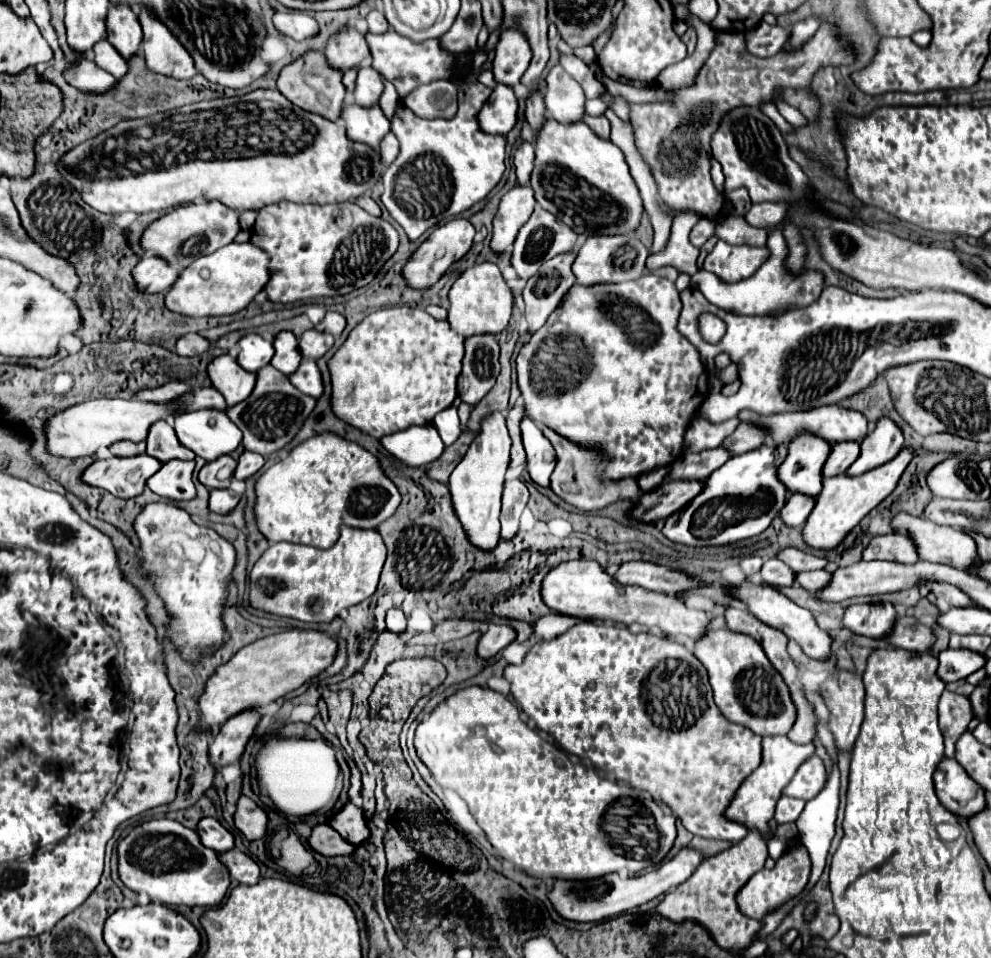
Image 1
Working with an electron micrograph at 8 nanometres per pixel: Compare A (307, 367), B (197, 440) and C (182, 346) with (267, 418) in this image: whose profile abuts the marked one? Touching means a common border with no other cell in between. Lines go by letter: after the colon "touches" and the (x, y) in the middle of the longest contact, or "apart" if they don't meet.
A: touches (299, 389)
B: touches (234, 425)
C: apart

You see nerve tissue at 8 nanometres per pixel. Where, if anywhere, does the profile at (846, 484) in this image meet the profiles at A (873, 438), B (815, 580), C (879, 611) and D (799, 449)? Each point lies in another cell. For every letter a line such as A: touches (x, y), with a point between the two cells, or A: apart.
A: touches (876, 466)
B: apart
C: apart
D: touches (821, 487)

